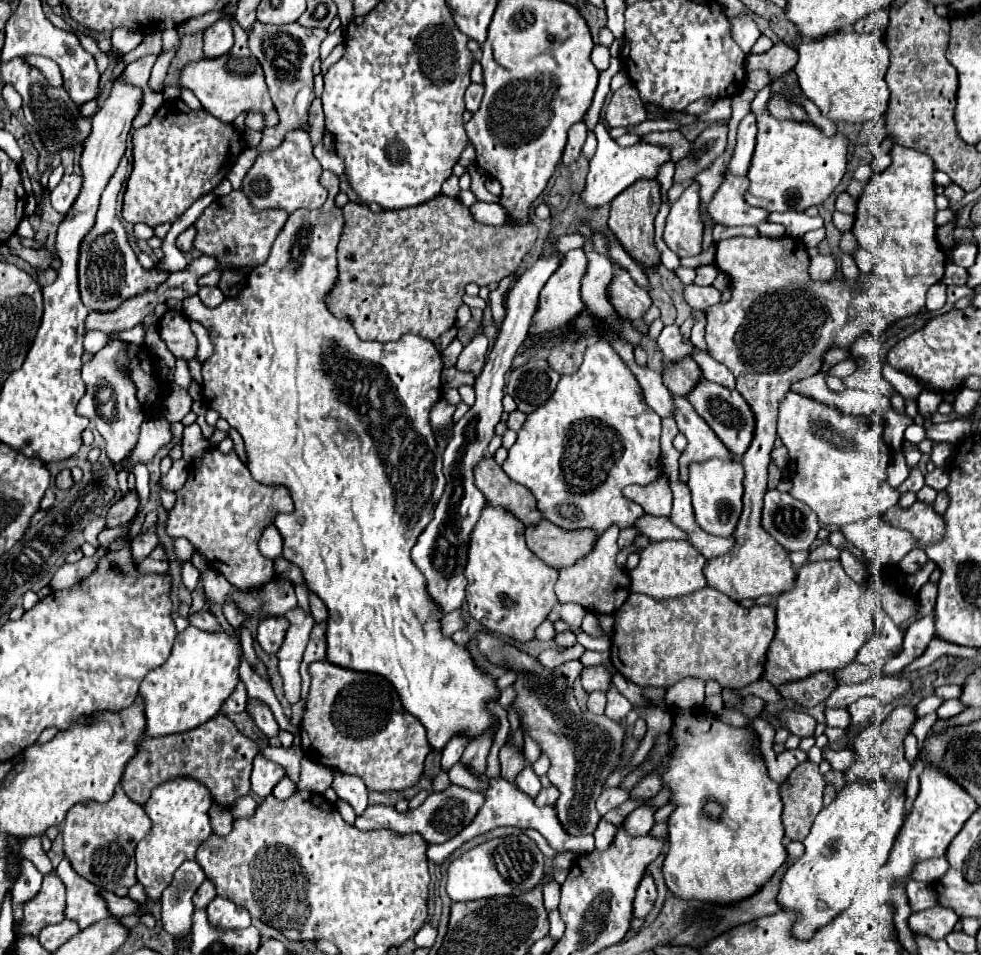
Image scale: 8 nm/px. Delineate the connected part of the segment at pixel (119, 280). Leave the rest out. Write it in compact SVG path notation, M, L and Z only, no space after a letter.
M123 157L121 165L117 169L117 175L111 177L111 181L103 193L95 227L87 233L85 241L81 243L81 265L79 265L81 299L85 301L85 305L89 309L95 309L95 311L117 309L117 305L121 301L125 301L127 297L155 289L169 275L169 273L161 273L161 271L145 271L139 265L133 249L127 243L127 233L125 233L119 217L115 215L117 193L121 189L121 183L125 181L125 175L127 175L127 159Z

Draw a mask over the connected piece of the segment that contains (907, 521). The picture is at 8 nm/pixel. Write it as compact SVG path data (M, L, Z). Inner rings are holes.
M915 501L907 509L893 505L883 513L883 517L889 525L911 533L921 549L935 545L945 537L945 519L933 509L933 503Z

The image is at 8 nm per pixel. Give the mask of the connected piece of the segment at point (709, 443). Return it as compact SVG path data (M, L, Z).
M675 397L677 413L675 421L679 431L687 437L687 449L679 459L679 477L681 481L688 481L688 466L693 461L709 461L709 459L723 459L735 461L737 457L723 445L723 441L715 435L715 431L695 413L695 409L687 403L685 397Z

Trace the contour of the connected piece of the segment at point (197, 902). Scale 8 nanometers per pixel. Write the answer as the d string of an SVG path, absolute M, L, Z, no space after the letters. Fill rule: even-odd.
M203 881L203 885L201 885L201 887L195 891L195 895L193 895L193 905L195 905L197 909L203 909L203 907L207 907L215 897L217 897L215 887L213 887L209 881Z

